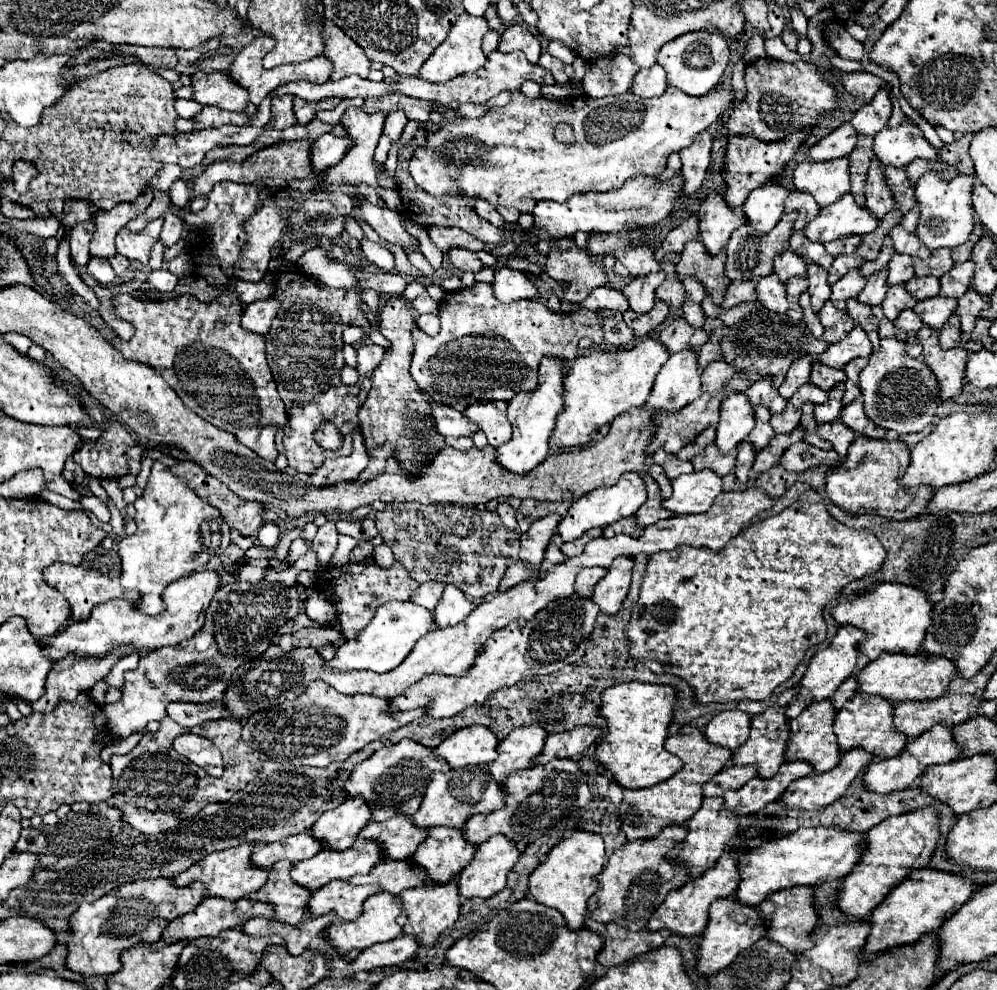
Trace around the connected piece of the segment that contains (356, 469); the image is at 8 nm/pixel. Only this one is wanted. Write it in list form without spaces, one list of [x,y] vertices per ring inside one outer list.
[[[358,429],[352,433],[352,441],[354,441],[352,455],[326,461],[314,475],[310,475],[312,485],[324,487],[324,485],[336,485],[340,481],[356,481],[358,479],[358,475],[368,465],[368,453],[366,453],[366,445],[364,445],[364,439]]]

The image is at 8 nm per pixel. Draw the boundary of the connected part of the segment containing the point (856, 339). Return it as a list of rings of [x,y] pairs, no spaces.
[[[854,327],[840,343],[830,345],[830,349],[826,349],[818,357],[818,361],[824,365],[842,369],[848,361],[856,357],[870,357],[870,353],[872,353],[872,345],[866,331],[862,327]]]

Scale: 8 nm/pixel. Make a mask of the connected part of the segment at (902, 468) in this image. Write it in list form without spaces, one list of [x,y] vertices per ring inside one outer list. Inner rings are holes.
[[[858,437],[858,441],[850,445],[846,461],[828,471],[824,491],[834,505],[838,505],[850,515],[864,515],[870,509],[886,519],[914,519],[926,507],[934,489],[932,487],[908,489],[898,483],[898,477],[902,477],[908,469],[908,459],[910,451],[902,441]]]

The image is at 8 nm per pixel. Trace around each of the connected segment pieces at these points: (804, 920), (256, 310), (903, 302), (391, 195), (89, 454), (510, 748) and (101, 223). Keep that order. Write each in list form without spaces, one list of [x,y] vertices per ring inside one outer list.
[[[790,887],[784,891],[772,893],[764,903],[760,903],[760,915],[766,927],[766,937],[784,945],[790,953],[802,953],[812,947],[810,933],[818,923],[818,915],[812,907],[812,889],[810,887]]]
[[[276,299],[254,301],[248,307],[244,307],[244,311],[242,311],[242,327],[246,331],[266,335],[276,313],[278,313],[278,301]]]
[[[890,285],[886,291],[886,299],[882,303],[882,311],[884,311],[884,317],[894,321],[900,311],[912,309],[914,305],[916,305],[916,301],[906,293],[904,285]]]
[[[348,107],[346,113],[342,115],[342,127],[348,131],[348,139],[352,141],[352,147],[348,149],[348,155],[344,155],[344,159],[340,163],[336,163],[334,167],[328,167],[326,173],[324,173],[324,181],[330,183],[330,185],[344,185],[344,183],[350,183],[350,185],[360,185],[360,183],[368,183],[370,187],[376,189],[378,195],[384,197],[386,205],[392,209],[392,211],[402,211],[402,203],[400,203],[400,197],[396,191],[384,191],[378,181],[376,181],[376,167],[372,163],[372,155],[374,155],[374,149],[378,145],[378,139],[382,135],[382,127],[384,127],[384,119],[386,119],[386,113],[364,113],[360,107]]]
[[[110,421],[109,427],[94,443],[84,440],[73,459],[90,475],[100,479],[118,479],[128,473],[126,451],[134,445],[138,445],[138,441],[118,422]]]
[[[538,725],[512,729],[510,735],[498,743],[498,759],[488,765],[492,777],[502,783],[510,773],[534,767],[534,757],[542,751],[546,735]]]
[[[148,187],[148,189],[144,189],[144,193],[140,193],[140,199],[134,201],[132,205],[128,205],[128,203],[114,205],[108,213],[98,211],[96,213],[96,231],[94,231],[94,237],[90,243],[90,255],[94,255],[94,257],[114,255],[116,253],[116,247],[114,247],[116,233],[142,211],[140,207],[146,207],[152,201],[152,195],[154,195],[154,191],[152,191],[152,187]]]

